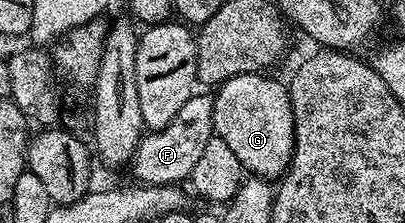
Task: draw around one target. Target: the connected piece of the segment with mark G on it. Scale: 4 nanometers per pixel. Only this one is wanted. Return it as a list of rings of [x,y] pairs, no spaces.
[[[268,73],[235,75],[215,88],[212,130],[215,138],[230,145],[245,172],[276,181],[287,171],[292,160],[296,126],[287,86],[270,76]]]

